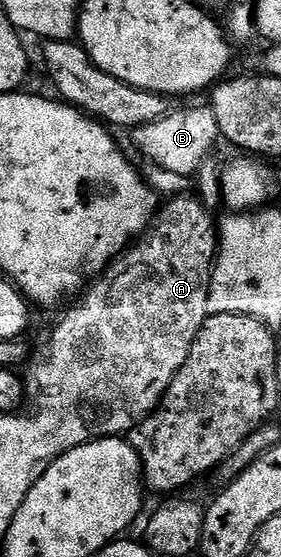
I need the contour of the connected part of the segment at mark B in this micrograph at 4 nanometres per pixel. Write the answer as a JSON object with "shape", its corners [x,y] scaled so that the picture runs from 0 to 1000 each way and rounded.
{"shape":[[[744,187],[719,194],[616,196],[569,215],[541,223],[491,226],[463,237],[480,262],[544,298],[562,298],[619,309],[619,312],[683,316],[715,303],[726,285],[779,253],[779,224],[769,221],[769,205]]]}

